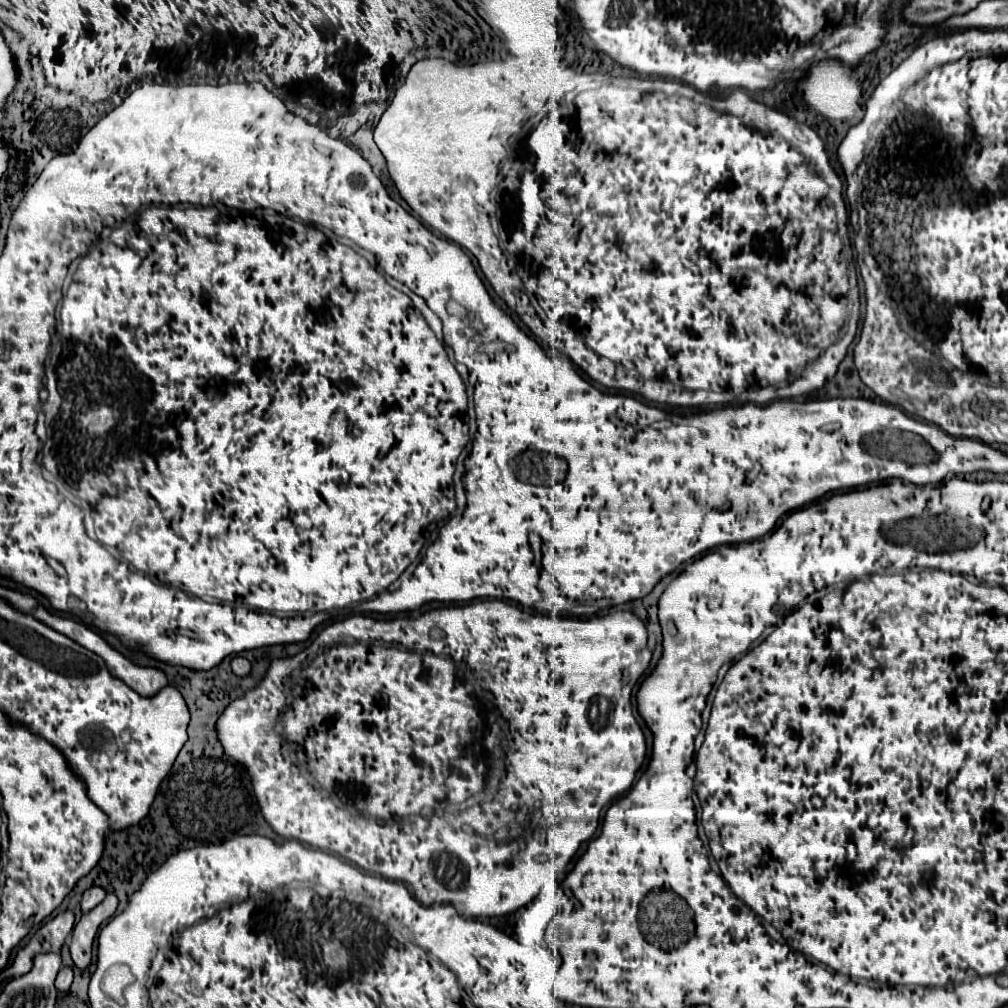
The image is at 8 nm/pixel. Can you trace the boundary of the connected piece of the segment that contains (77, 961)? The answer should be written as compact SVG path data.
M108 893L102 903L98 903L92 911L84 913L82 919L74 925L72 941L70 941L70 955L76 967L86 969L92 961L92 943L98 933L98 927L106 923L118 905L118 897L114 893Z

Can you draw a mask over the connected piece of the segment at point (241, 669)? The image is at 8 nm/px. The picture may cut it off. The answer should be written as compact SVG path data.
M240 655L232 657L230 665L232 665L232 671L234 671L236 675L246 675L246 673L250 671L250 663L248 663L248 659L246 659L246 657L240 657Z

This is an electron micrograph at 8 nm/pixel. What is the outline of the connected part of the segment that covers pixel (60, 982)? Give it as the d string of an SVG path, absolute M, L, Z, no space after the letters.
M62 967L58 977L56 977L56 989L66 993L70 989L70 983L72 983L72 969L70 967Z

